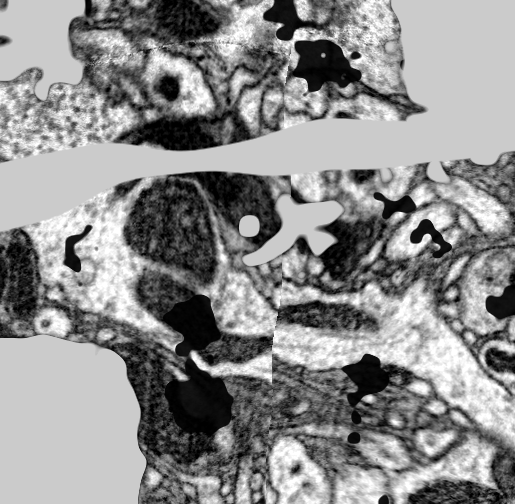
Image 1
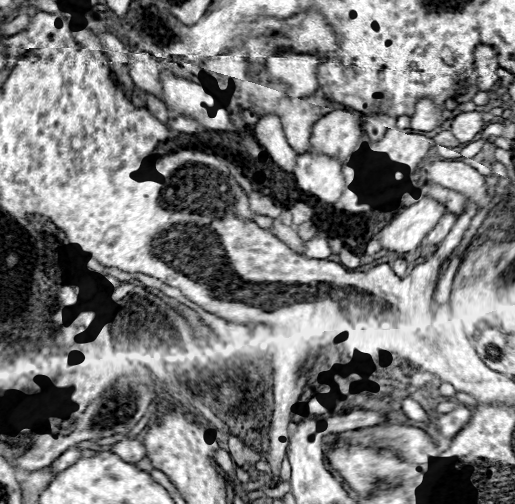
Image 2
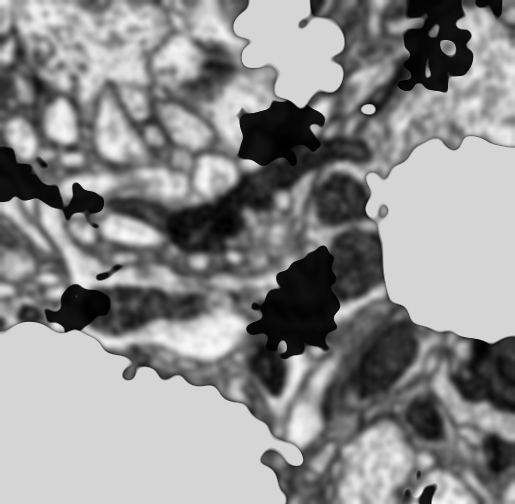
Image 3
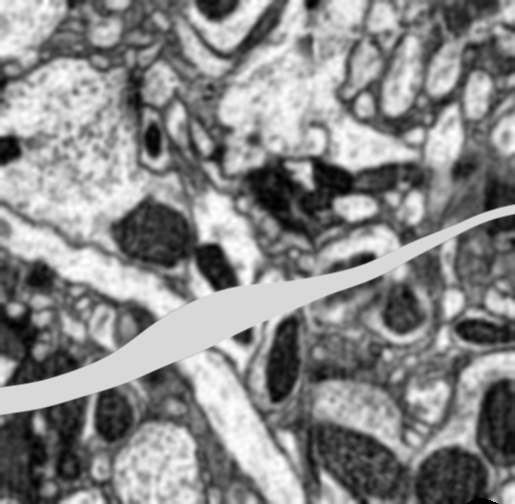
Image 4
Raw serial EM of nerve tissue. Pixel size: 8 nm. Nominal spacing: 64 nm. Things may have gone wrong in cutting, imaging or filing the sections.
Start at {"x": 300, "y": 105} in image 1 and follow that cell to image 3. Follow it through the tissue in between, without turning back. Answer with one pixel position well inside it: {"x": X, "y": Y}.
{"x": 187, "y": 132}

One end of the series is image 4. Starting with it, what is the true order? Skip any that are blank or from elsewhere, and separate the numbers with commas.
4, 3, 2, 1

